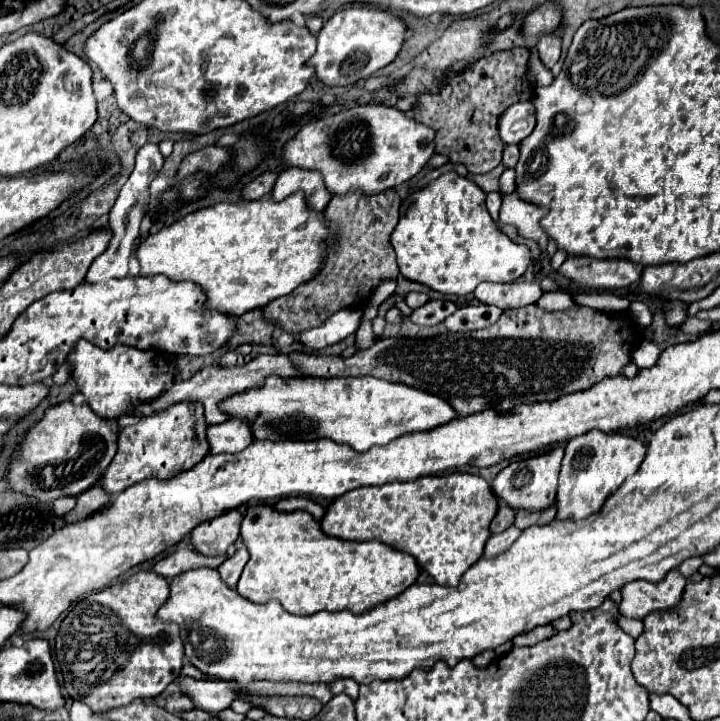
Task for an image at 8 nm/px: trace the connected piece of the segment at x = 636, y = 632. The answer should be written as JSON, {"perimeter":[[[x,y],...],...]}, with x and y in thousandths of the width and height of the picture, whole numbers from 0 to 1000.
{"perimeter":[[[863,856],[860,859],[860,870],[865,872],[865,875],[871,875],[876,883],[888,883],[890,881],[890,875],[893,875],[893,861],[888,861],[888,859],[874,859],[874,856]]]}

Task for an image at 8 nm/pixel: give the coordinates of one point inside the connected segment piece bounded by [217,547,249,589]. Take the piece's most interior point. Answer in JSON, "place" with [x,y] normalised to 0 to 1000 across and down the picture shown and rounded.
{"place":[319,792]}

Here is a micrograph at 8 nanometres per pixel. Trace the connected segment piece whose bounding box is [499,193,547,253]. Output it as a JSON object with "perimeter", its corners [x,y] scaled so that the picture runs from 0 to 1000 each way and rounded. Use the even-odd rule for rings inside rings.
{"perimeter":[[[718,268],[701,270],[699,284],[693,290],[693,309],[696,312],[715,312],[718,323],[729,331],[743,334],[751,343],[751,351],[760,345],[760,326],[749,315],[751,301],[760,298],[757,287],[743,287],[735,282],[726,282]]]}

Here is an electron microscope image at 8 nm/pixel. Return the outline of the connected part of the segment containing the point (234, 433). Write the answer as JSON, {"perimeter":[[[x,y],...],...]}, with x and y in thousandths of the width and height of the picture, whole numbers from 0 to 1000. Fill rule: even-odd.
{"perimeter":[[[318,581],[313,587],[288,592],[288,614],[293,628],[332,628],[351,614],[351,601],[346,587]]]}

